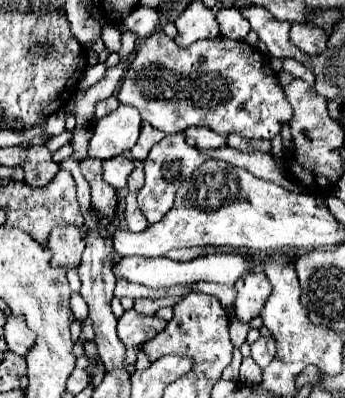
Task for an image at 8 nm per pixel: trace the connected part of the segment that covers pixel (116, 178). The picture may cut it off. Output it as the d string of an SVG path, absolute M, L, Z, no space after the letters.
M114 156L110 160L104 162L104 180L112 186L112 188L124 188L128 182L128 176L132 174L132 170L136 168L134 162L128 156Z

